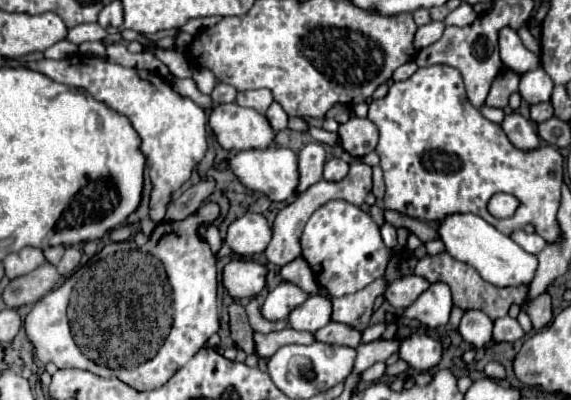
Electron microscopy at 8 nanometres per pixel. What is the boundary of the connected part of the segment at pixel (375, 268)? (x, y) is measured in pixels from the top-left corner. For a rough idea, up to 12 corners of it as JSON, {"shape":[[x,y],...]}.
{"shape":[[327,202],[301,248],[335,298],[383,276],[389,250],[359,206]]}

